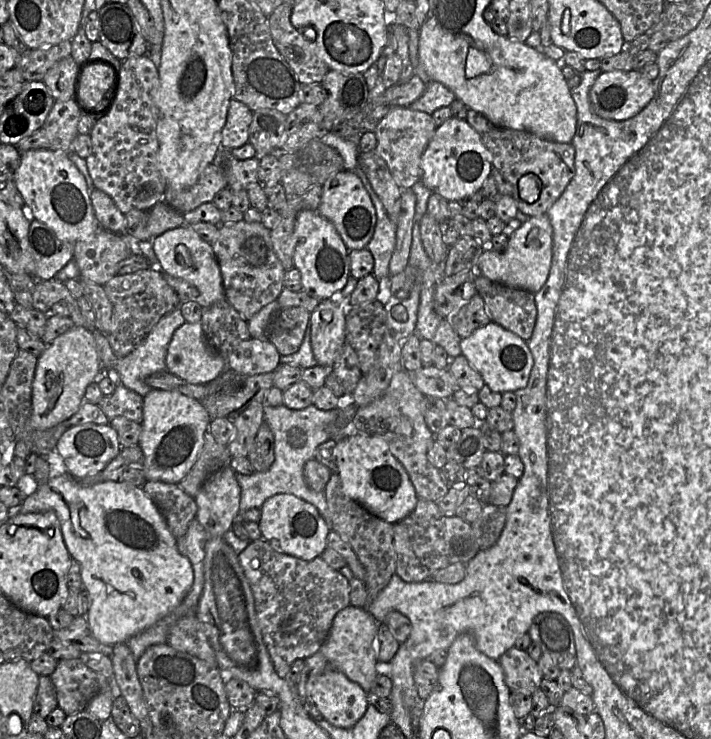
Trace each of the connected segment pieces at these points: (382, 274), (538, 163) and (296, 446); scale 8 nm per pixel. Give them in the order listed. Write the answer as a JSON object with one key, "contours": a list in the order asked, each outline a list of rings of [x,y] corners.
{"contours":[[[[359,166],[353,171],[355,171],[362,180],[376,209],[375,231],[366,246],[374,257],[372,273],[379,282],[383,278],[391,279],[389,274],[389,263],[396,245],[397,224],[389,217],[365,172]]],[[[468,109],[466,121],[480,135],[497,169],[512,186],[512,197],[519,211],[529,217],[547,215],[575,174],[575,148],[532,133],[493,124],[483,114]]],[[[339,399],[338,407],[323,411],[313,404],[300,410],[290,409],[284,405],[272,407],[264,403],[263,420],[269,426],[274,435],[275,460],[269,470],[255,472],[252,475],[236,473],[236,479],[240,486],[239,513],[242,514],[249,509],[260,509],[263,503],[277,494],[292,494],[312,505],[314,505],[324,518],[331,531],[331,518],[328,511],[324,492],[316,492],[310,489],[303,476],[305,463],[314,459],[316,448],[323,442],[332,439],[332,425],[336,420],[352,421],[357,410],[355,402],[349,405],[342,404]]]]}

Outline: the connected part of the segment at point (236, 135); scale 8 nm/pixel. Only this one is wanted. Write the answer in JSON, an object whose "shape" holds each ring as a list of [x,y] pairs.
{"shape":[[[230,101],[227,120],[222,130],[221,146],[232,150],[240,148],[249,141],[249,127],[253,112],[242,102]]]}

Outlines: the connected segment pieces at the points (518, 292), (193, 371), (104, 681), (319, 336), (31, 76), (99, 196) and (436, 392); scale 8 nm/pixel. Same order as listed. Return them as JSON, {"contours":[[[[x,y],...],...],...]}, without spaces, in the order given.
{"contours":[[[[482,275],[476,278],[475,287],[484,300],[492,322],[527,342],[536,322],[534,295],[523,289],[493,282]]],[[[200,322],[182,324],[169,343],[166,368],[191,384],[206,384],[226,369],[227,360],[209,346]]],[[[79,657],[57,660],[49,677],[55,687],[57,707],[66,715],[84,710],[94,696],[111,689],[111,679],[86,667]]],[[[341,291],[323,299],[310,314],[311,348],[318,365],[330,369],[340,354],[346,338],[346,306],[336,303],[344,300]]],[[[71,40],[50,48],[28,49],[19,56],[16,68],[25,81],[42,81],[47,71],[61,59],[71,55]]],[[[94,188],[90,193],[94,214],[100,226],[115,233],[125,233],[126,218],[119,210],[114,200],[105,192]]],[[[422,367],[409,373],[414,385],[426,397],[452,398],[455,390],[459,388],[455,378],[447,368]]]]}

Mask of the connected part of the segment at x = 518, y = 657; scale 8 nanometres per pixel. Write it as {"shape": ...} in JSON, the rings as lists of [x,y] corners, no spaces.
{"shape":[[[513,647],[497,661],[502,667],[505,683],[510,692],[532,695],[540,688],[543,676],[537,662],[526,651]]]}

